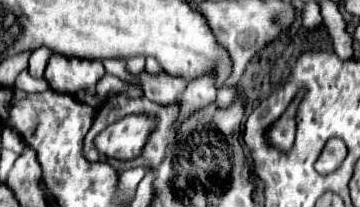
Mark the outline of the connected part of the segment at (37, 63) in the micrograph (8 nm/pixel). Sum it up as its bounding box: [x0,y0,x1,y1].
[29,50,51,76]

